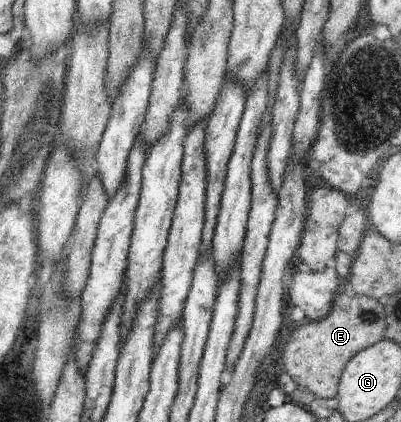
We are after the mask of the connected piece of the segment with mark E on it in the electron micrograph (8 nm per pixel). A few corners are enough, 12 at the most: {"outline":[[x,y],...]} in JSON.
{"outline":[[341,290],[295,325],[285,371],[335,398],[347,362],[383,340],[380,300]]}

